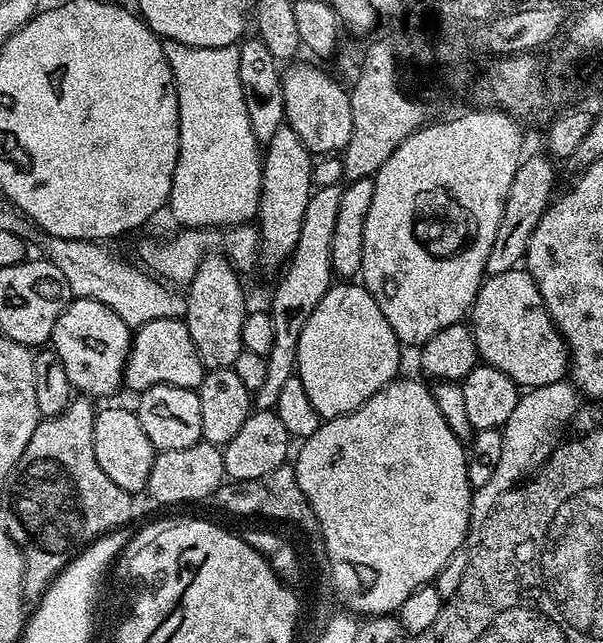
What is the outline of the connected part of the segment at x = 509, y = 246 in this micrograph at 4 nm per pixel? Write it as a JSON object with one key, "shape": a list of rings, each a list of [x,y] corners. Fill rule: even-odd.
{"shape":[[[544,154],[532,156],[529,160],[528,157],[521,159],[514,182],[510,182],[510,190],[506,194],[502,218],[498,222],[498,234],[494,234],[494,246],[490,246],[490,254],[486,258],[484,271],[488,276],[517,267],[527,257],[534,226],[538,226],[542,214],[554,199],[552,187],[556,184],[556,172],[552,167],[553,161]]]}

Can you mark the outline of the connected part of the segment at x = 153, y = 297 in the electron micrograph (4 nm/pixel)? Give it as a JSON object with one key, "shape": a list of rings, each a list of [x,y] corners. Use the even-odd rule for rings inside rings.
{"shape":[[[41,230],[32,246],[40,251],[39,255],[43,259],[62,271],[73,297],[102,302],[131,328],[140,327],[156,318],[183,317],[185,302],[181,293],[176,294],[175,289],[168,287],[141,267],[134,267],[116,256],[105,245],[93,241],[58,238],[57,235]]]}

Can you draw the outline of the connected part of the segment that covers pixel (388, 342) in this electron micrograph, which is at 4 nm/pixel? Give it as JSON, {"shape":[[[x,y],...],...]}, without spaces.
{"shape":[[[336,282],[324,295],[322,302],[314,306],[314,314],[310,314],[302,330],[302,338],[298,338],[296,375],[300,377],[302,386],[306,386],[306,395],[310,397],[314,410],[318,410],[321,421],[333,420],[358,410],[371,396],[378,394],[378,390],[397,379],[400,351],[400,339],[394,334],[390,322],[386,322],[386,314],[378,310],[378,302],[374,302],[363,283]]]}

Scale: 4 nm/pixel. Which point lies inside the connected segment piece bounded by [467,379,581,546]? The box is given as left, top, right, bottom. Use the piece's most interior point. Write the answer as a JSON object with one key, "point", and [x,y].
{"point":[529,436]}

